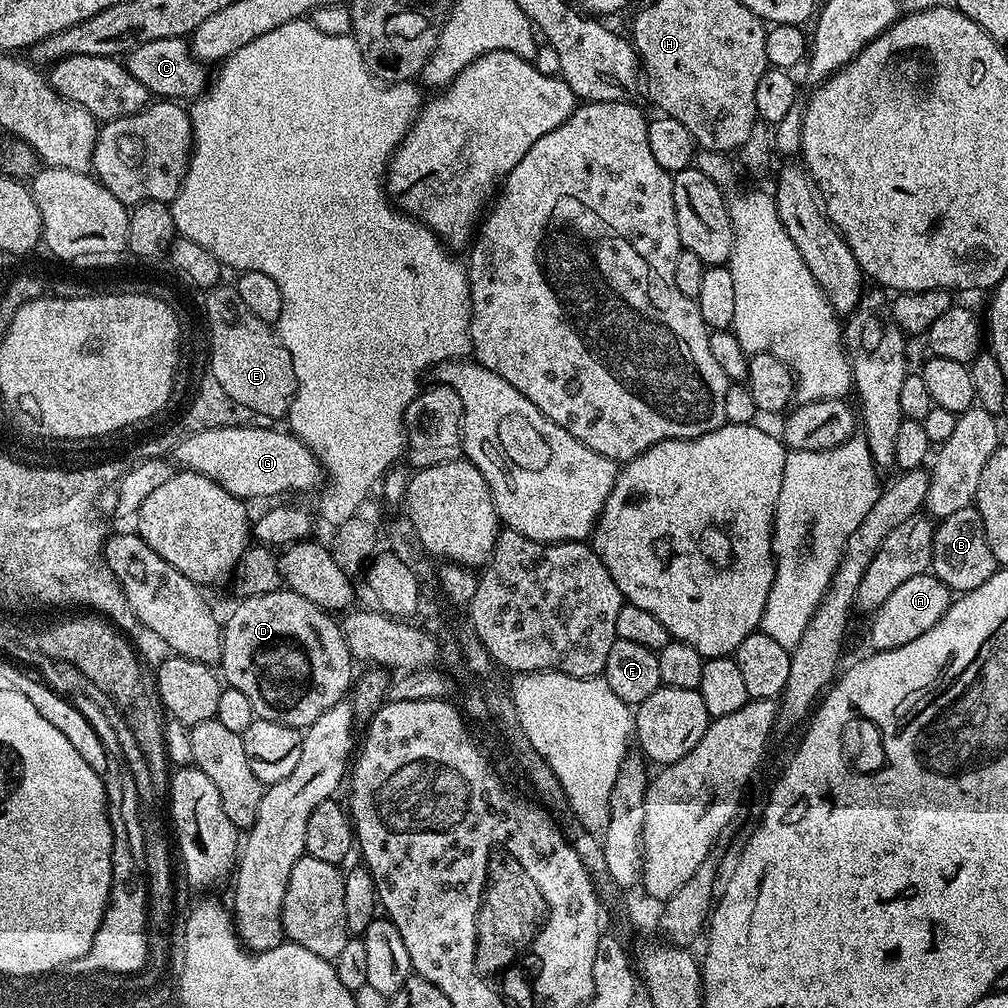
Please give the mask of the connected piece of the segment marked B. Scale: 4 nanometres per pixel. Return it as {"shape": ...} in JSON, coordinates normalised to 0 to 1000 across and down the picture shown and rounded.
{"shape":[[[967,502],[950,506],[946,510],[936,513],[929,520],[923,567],[941,585],[948,589],[970,585],[970,581],[974,581],[974,577],[978,577],[989,566],[986,546],[982,546],[982,538],[978,538],[974,510],[970,510]]]}

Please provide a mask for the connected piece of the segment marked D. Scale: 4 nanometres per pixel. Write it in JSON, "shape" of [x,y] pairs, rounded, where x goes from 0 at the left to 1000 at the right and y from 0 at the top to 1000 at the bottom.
{"shape":[[[275,585],[264,589],[256,589],[255,591],[239,594],[237,598],[238,600],[227,609],[226,616],[223,614],[220,619],[216,663],[224,676],[225,682],[235,683],[240,685],[240,688],[244,688],[248,700],[252,700],[252,708],[255,712],[301,724],[308,721],[319,708],[323,708],[323,704],[327,704],[327,700],[331,700],[331,696],[340,694],[346,689],[351,679],[351,667],[349,671],[351,652],[348,645],[343,641],[343,633],[339,629],[336,618],[322,604],[317,603],[312,597],[308,597],[308,593],[300,593],[300,589],[289,585]]]}

